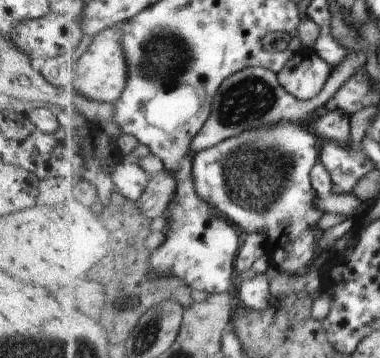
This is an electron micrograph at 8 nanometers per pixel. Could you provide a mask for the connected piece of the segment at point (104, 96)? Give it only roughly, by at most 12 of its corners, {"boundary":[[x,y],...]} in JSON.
{"boundary":[[122,25],[77,54],[77,92],[116,104],[130,68]]}

